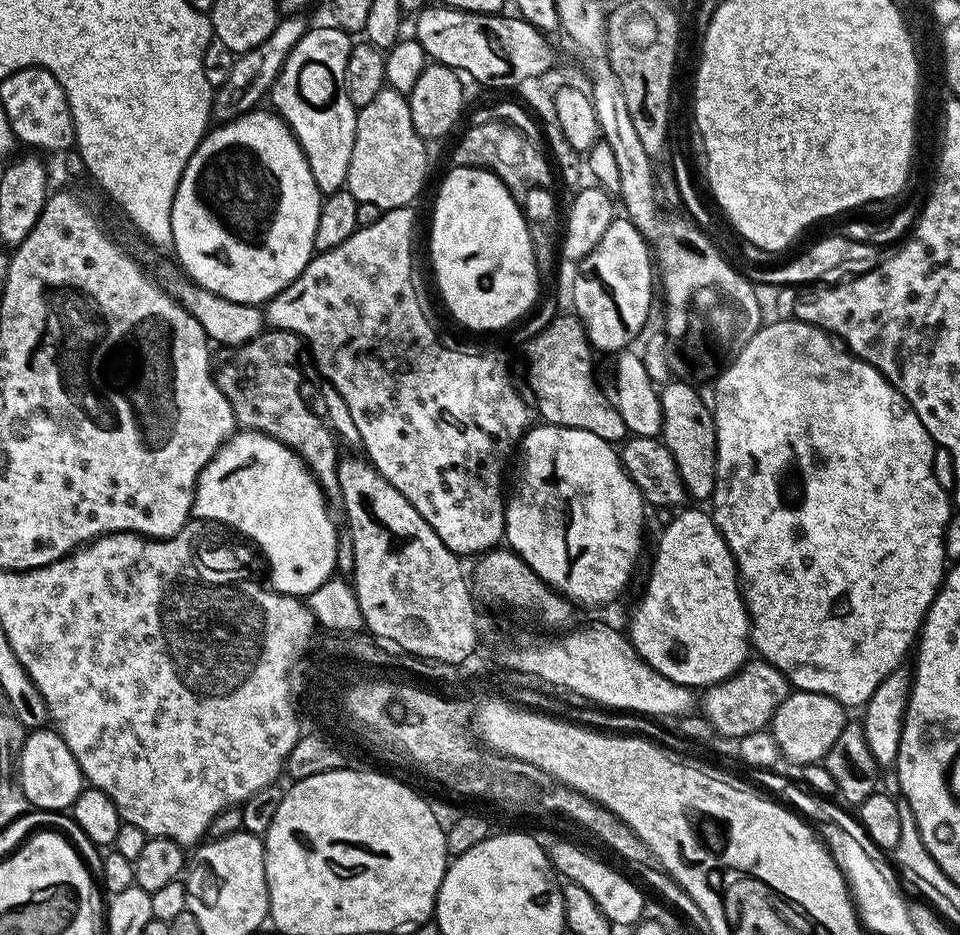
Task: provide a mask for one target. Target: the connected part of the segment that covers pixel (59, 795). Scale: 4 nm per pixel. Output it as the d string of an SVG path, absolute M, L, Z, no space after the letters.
M48 726L29 731L25 735L18 761L18 775L29 805L33 809L45 808L48 812L56 812L59 808L71 809L74 798L78 798L78 794L86 787L86 781L80 773L78 762L74 762L74 754L70 754L70 746L66 746L64 739Z

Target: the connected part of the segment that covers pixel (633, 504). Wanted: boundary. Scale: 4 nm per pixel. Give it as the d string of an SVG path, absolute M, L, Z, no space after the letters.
M547 422L541 425L529 428L522 441L524 465L520 468L520 481L513 492L511 489L504 509L507 547L518 553L534 574L577 605L608 604L623 594L641 559L645 498L609 441L590 434L590 430Z

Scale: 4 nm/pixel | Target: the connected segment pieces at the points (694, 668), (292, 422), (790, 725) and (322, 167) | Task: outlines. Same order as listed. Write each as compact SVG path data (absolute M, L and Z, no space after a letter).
M696 508L684 511L677 511L673 515L677 516L665 526L656 544L656 561L651 561L651 572L646 576L648 585L632 612L626 635L641 658L651 668L658 670L658 674L693 690L707 690L730 678L749 659L748 605L744 602L736 559L711 515L707 511L699 512Z
M264 330L259 336L248 340L245 344L239 344L237 348L228 348L225 356L221 358L220 364L215 365L214 375L216 384L226 394L236 419L245 429L253 432L261 432L278 442L282 442L287 448L292 448L304 460L304 464L316 477L324 495L329 501L335 502L341 499L340 486L338 484L338 462L340 461L341 449L336 449L338 437L332 431L329 421L323 415L320 416L314 409L308 408L304 401L304 392L300 389L300 368L296 365L296 359L302 352L302 341L299 336L292 332L279 330Z
M789 691L786 702L778 706L770 725L770 731L777 745L780 755L785 761L803 766L823 761L825 754L834 746L838 734L842 734L846 723L846 709L834 698L826 694L813 692Z
M327 26L328 28L309 27L304 36L294 46L294 50L289 54L287 62L284 64L284 69L280 72L280 77L276 79L276 83L272 85L270 93L271 107L274 109L277 116L285 121L296 139L300 142L300 149L304 151L306 162L310 166L310 170L314 174L314 182L319 186L321 193L327 194L330 192L339 192L347 185L348 171L350 170L350 154L354 154L354 134L356 133L356 113L357 108L350 102L350 94L346 94L346 58L350 58L350 50L352 49L354 40L349 33L335 26Z

